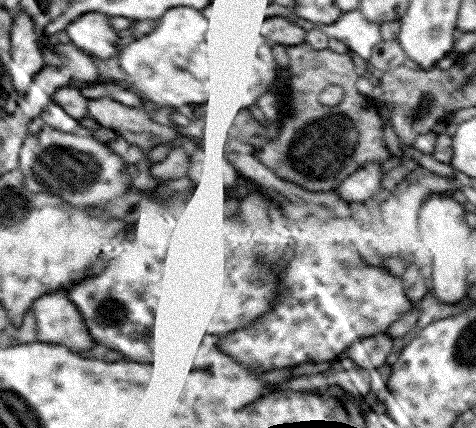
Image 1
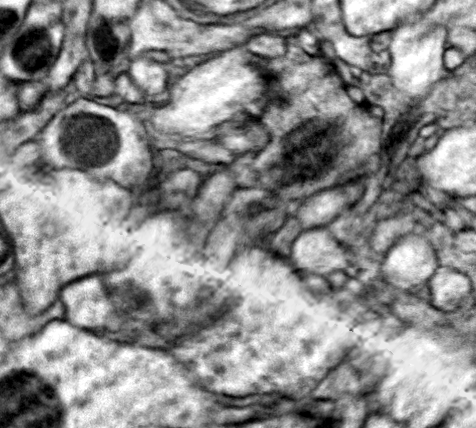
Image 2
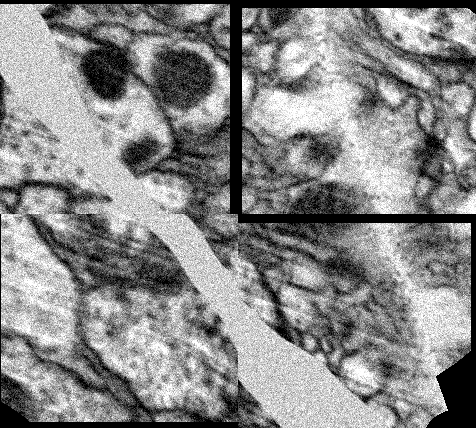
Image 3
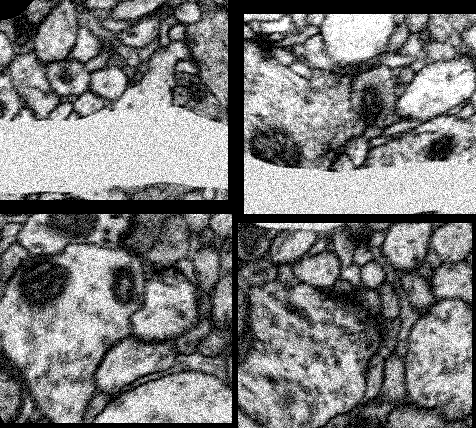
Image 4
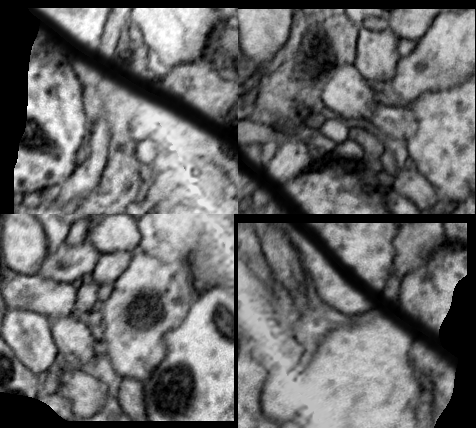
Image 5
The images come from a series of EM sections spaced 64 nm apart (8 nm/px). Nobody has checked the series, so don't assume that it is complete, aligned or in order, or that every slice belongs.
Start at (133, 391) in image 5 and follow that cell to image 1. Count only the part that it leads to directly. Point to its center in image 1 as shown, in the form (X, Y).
(16, 178)

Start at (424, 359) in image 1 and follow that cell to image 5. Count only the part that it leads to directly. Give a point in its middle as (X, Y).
(452, 147)

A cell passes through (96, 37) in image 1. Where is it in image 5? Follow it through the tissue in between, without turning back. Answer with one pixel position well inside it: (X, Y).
(117, 232)

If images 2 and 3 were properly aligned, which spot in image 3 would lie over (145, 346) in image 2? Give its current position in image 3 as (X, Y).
(71, 271)

